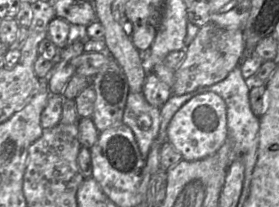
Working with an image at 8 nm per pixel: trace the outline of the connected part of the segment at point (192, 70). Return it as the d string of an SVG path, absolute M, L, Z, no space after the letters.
M214 23L200 27L174 72L172 95L183 95L223 81L234 68L240 66L244 53L245 39L241 29L223 28Z

